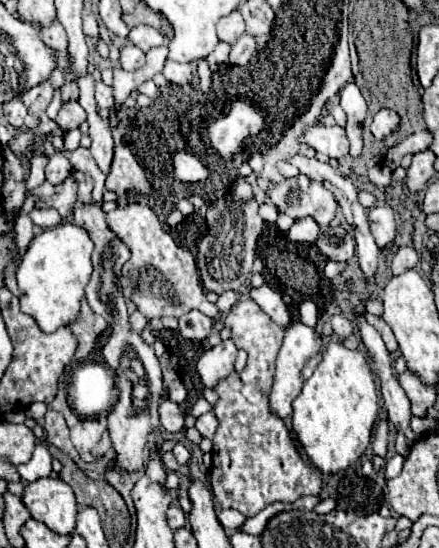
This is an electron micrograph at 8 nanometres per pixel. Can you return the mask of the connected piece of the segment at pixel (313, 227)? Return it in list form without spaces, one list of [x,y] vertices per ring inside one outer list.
[[[313,217],[295,219],[295,223],[287,231],[287,237],[295,243],[313,243],[317,235],[319,235],[319,225]]]

